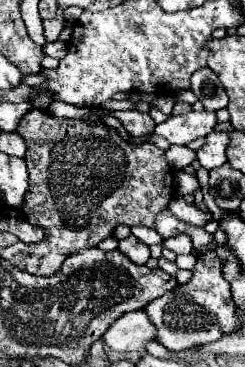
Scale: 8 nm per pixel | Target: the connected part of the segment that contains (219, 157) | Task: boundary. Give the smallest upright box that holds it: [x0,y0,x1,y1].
[197,131,229,171]

